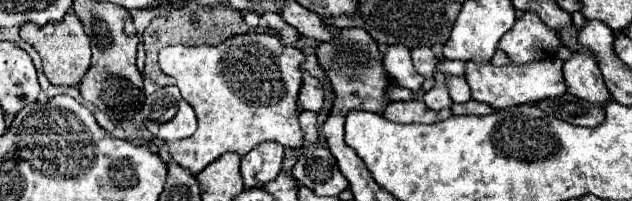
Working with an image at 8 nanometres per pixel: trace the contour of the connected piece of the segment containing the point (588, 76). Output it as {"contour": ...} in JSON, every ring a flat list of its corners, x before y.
{"contour":[[574,51,574,55,564,61,564,77,572,95,586,99,598,109,604,109,606,103,612,99,610,91,604,85,598,63,588,55]]}

